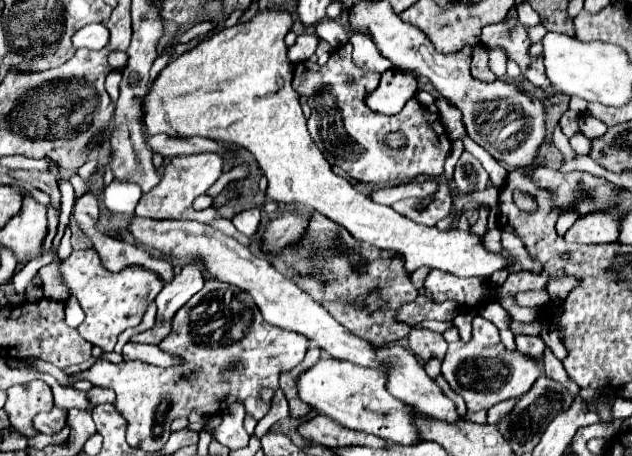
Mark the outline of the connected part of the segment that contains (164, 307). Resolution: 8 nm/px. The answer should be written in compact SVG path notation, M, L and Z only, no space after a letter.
M189 263L183 267L183 271L169 281L169 285L163 287L163 291L157 295L155 303L157 303L157 321L171 321L173 315L177 313L177 309L181 305L185 305L201 287L203 287L205 279L203 273L199 271L199 265Z

